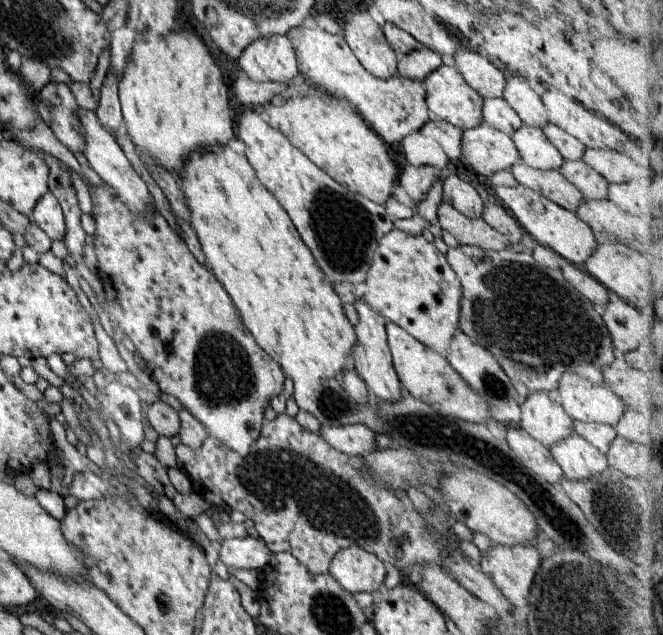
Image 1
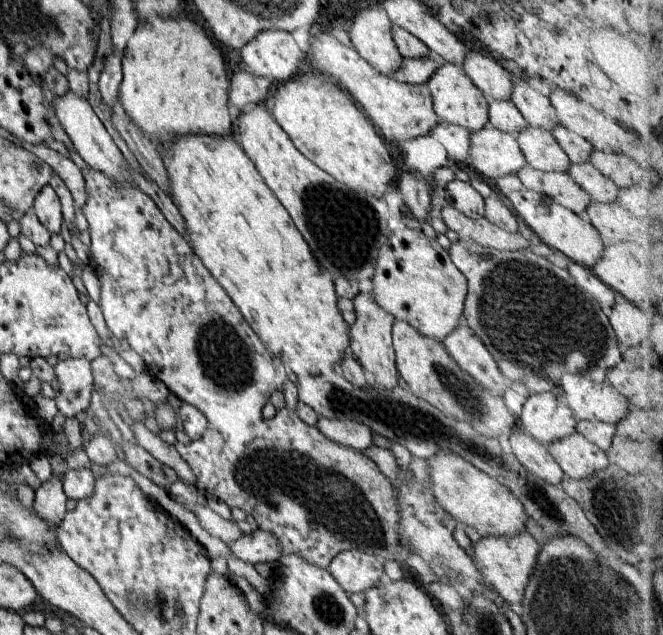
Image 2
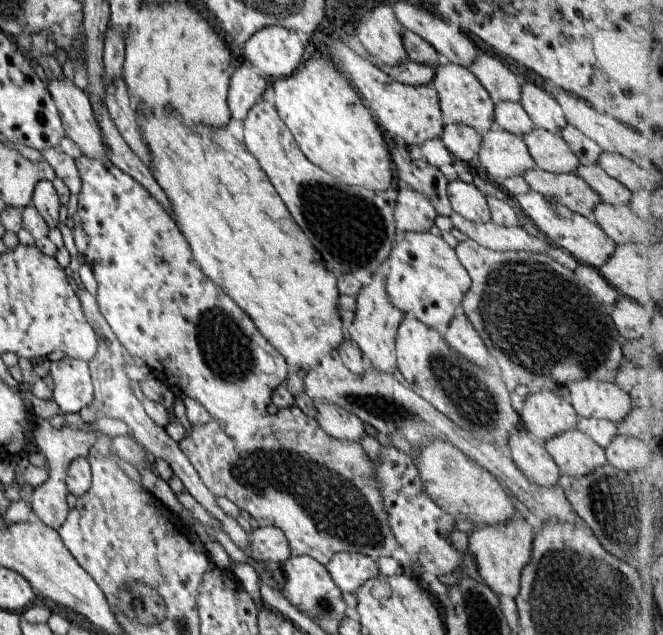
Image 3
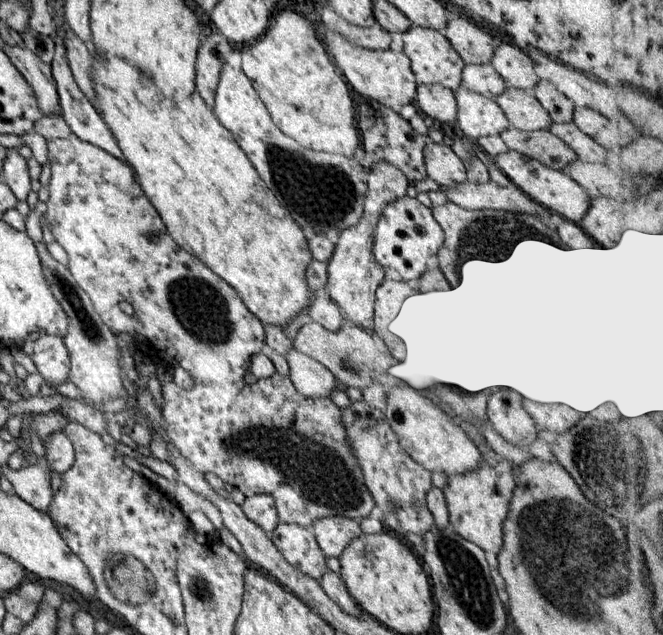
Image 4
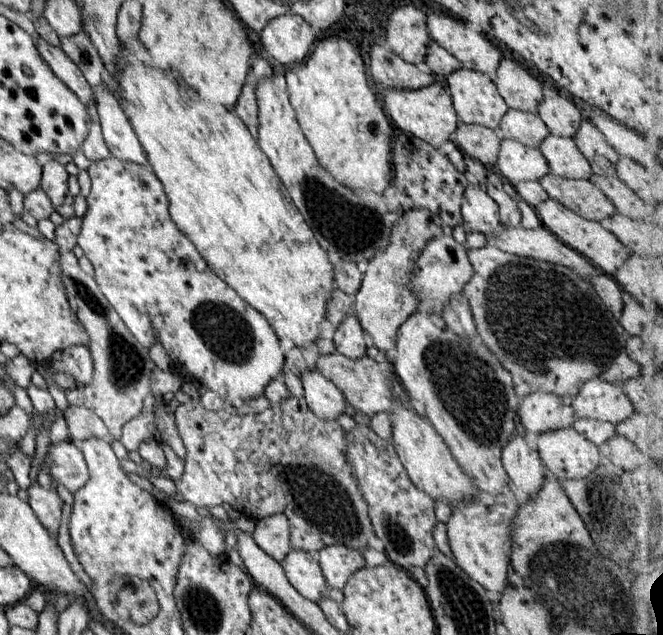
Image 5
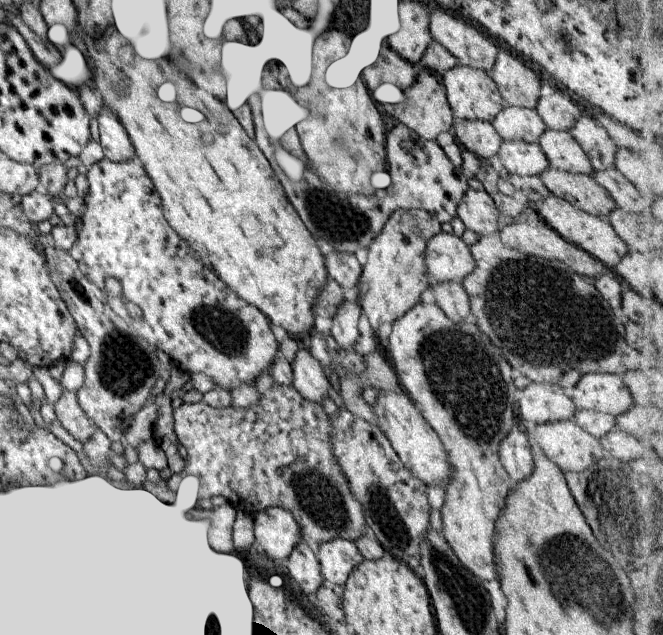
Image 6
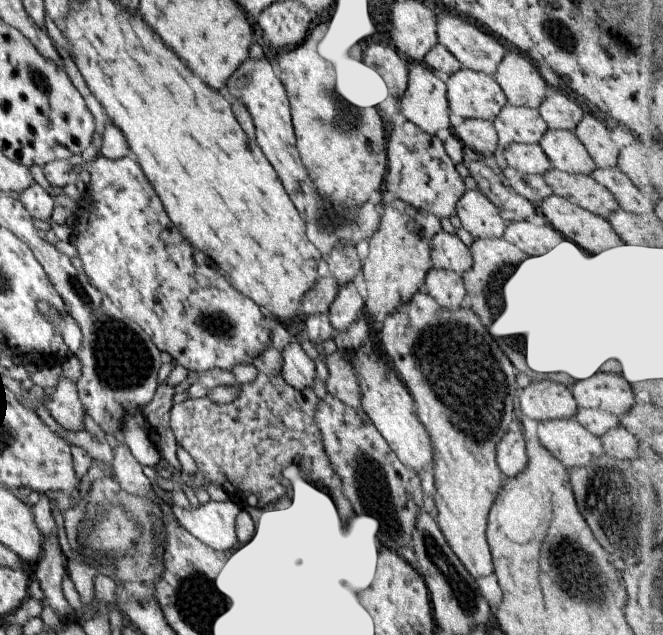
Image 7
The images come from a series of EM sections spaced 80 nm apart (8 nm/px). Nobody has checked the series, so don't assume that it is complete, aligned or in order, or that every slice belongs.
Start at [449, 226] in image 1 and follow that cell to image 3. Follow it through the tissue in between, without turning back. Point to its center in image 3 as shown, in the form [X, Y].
[489, 235]

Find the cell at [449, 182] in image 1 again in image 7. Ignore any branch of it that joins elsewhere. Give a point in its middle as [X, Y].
[479, 217]

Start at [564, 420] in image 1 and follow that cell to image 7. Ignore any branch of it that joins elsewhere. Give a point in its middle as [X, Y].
[542, 401]

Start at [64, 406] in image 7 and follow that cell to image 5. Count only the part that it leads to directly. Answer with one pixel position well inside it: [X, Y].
[83, 424]

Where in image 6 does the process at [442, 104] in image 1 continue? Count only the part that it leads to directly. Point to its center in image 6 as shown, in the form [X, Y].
[472, 94]

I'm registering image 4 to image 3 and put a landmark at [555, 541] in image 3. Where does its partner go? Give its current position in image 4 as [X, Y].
[541, 498]

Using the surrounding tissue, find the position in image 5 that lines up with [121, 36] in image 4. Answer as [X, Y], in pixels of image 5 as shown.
[163, 58]

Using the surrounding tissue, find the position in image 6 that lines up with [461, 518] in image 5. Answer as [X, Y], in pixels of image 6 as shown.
[463, 514]

